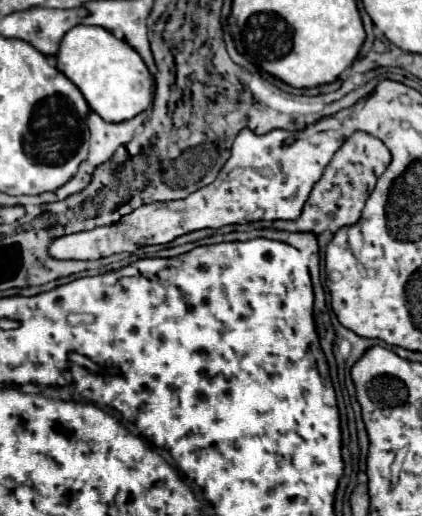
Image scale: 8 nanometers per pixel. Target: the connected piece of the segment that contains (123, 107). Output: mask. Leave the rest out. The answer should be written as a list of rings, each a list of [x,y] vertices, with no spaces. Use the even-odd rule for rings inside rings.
[[[79,24],[61,40],[57,52],[57,70],[61,70],[85,96],[89,108],[105,122],[131,120],[153,102],[153,78],[141,56],[123,40],[101,26]]]

